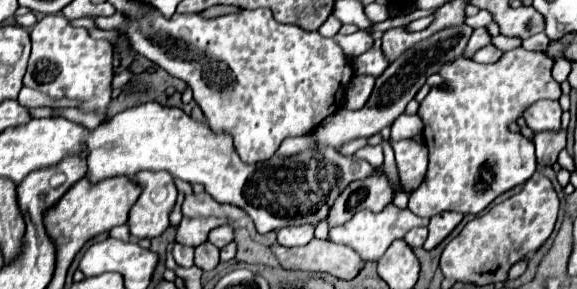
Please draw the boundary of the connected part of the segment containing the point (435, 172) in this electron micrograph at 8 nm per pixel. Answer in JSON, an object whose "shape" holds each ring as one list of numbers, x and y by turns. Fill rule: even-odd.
{"shape":[[523,46,513,48,513,50,509,50,509,52,503,52,503,56,501,56,495,64,479,64,479,62,475,62,475,60,471,60,471,58,465,58,465,56,461,54,461,56,457,56,455,60,445,62,445,64,441,66,439,74,441,74,441,78,445,80,445,88,433,86,431,92,425,96,425,100,419,104,419,116,421,116,421,120,423,120,423,124,425,124,425,128,423,128,423,138,425,138,425,144,427,144,427,148,429,148,429,170,427,170,427,176,425,176,425,180,421,182,421,186,415,188,415,190,409,194,409,210,411,210,411,212,415,212,417,216,425,216,425,218,431,218,431,216,435,216,435,214,439,214,439,212,445,212,445,210,453,210,453,212,461,212,461,214,479,214,479,212,481,212,485,206,489,206,499,194,503,194,503,192,507,192,509,188,513,188,513,186,517,186,517,184,523,184,523,182,527,182,527,180,531,178,531,174,535,172,535,146,533,146,533,142,529,142,523,134,511,132,511,130,509,130,509,124,515,122,515,120,525,112,525,108,527,108,529,104,533,104,533,102,537,102,537,100,543,100,543,98,559,100,559,96,561,96,561,86,559,86,559,82,555,82,555,80,551,78,551,68,553,68,553,60,551,60,545,52,529,52,529,50,525,50]]}

